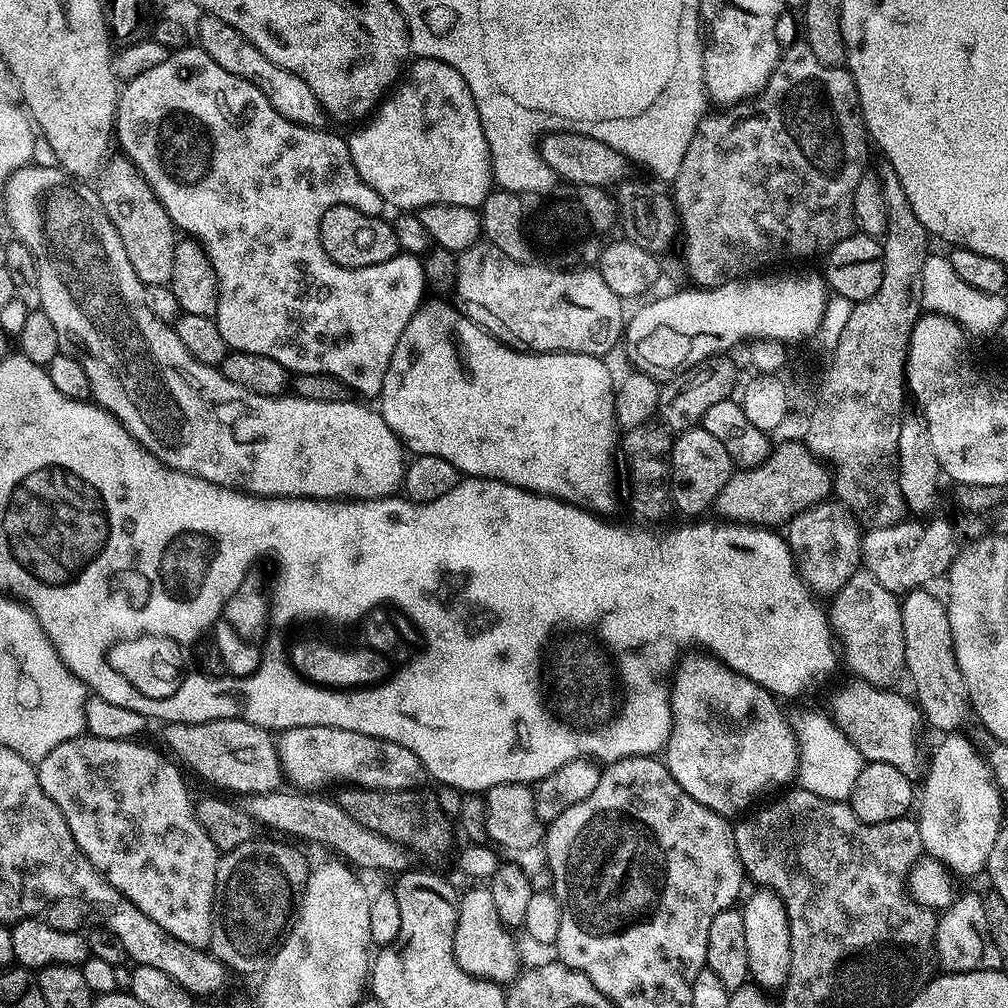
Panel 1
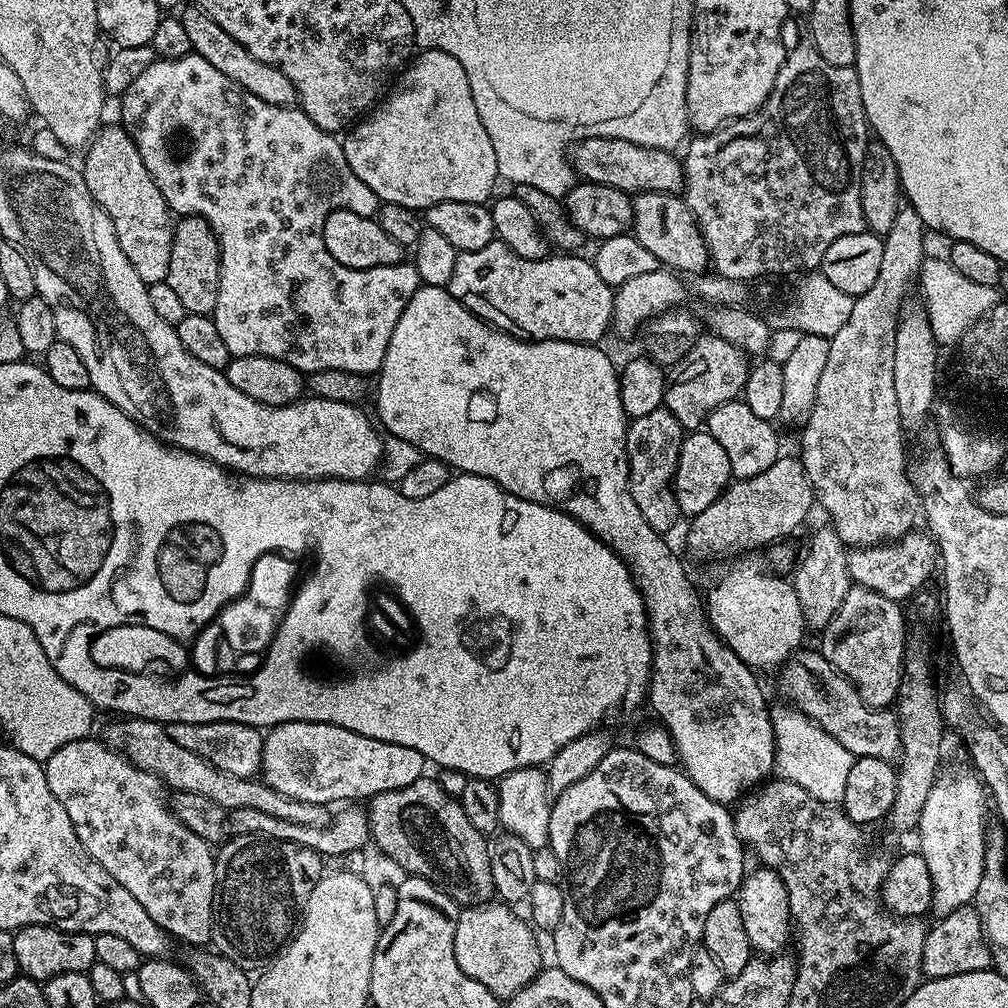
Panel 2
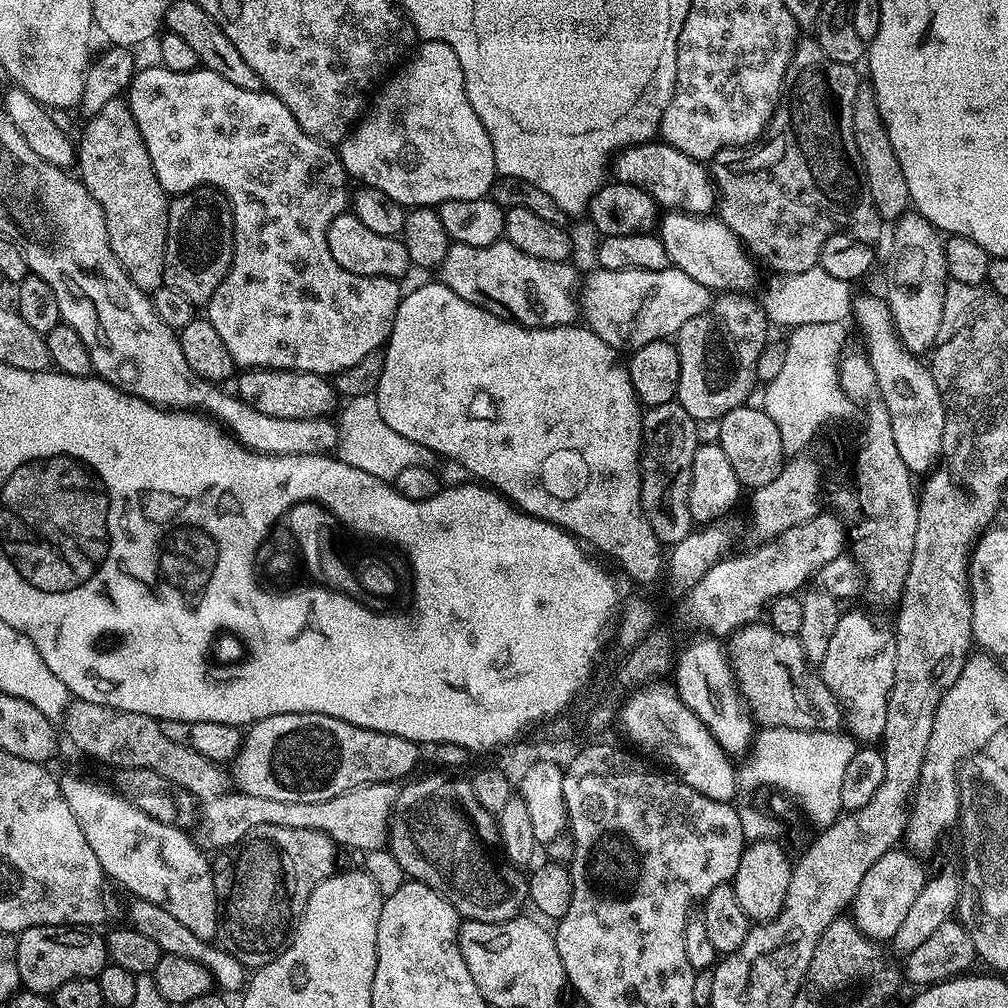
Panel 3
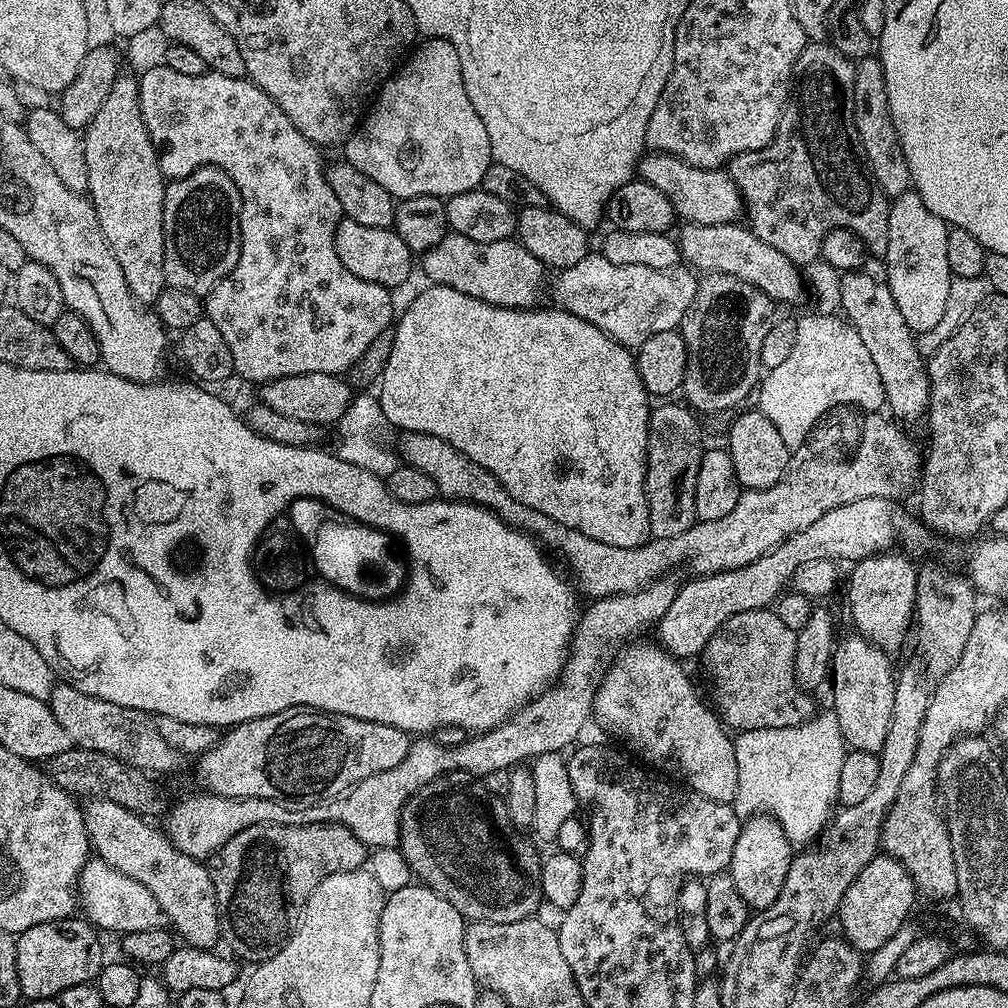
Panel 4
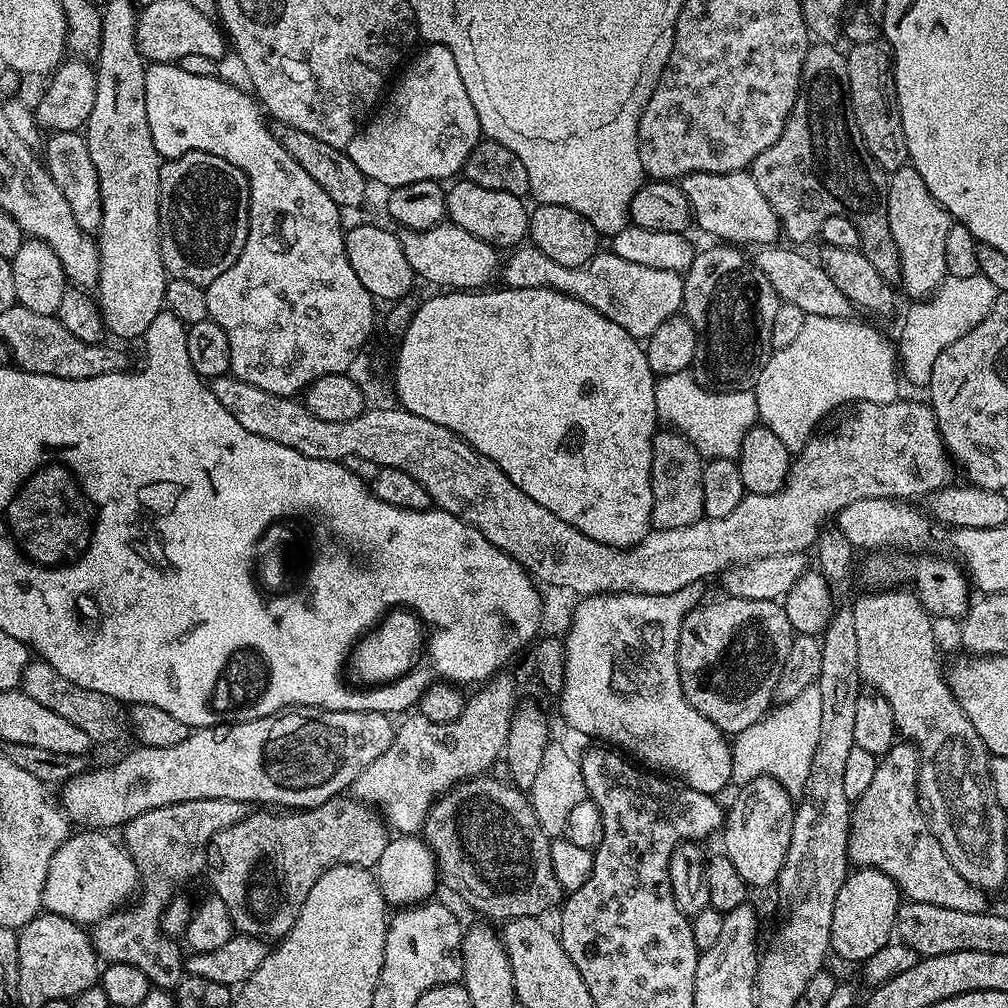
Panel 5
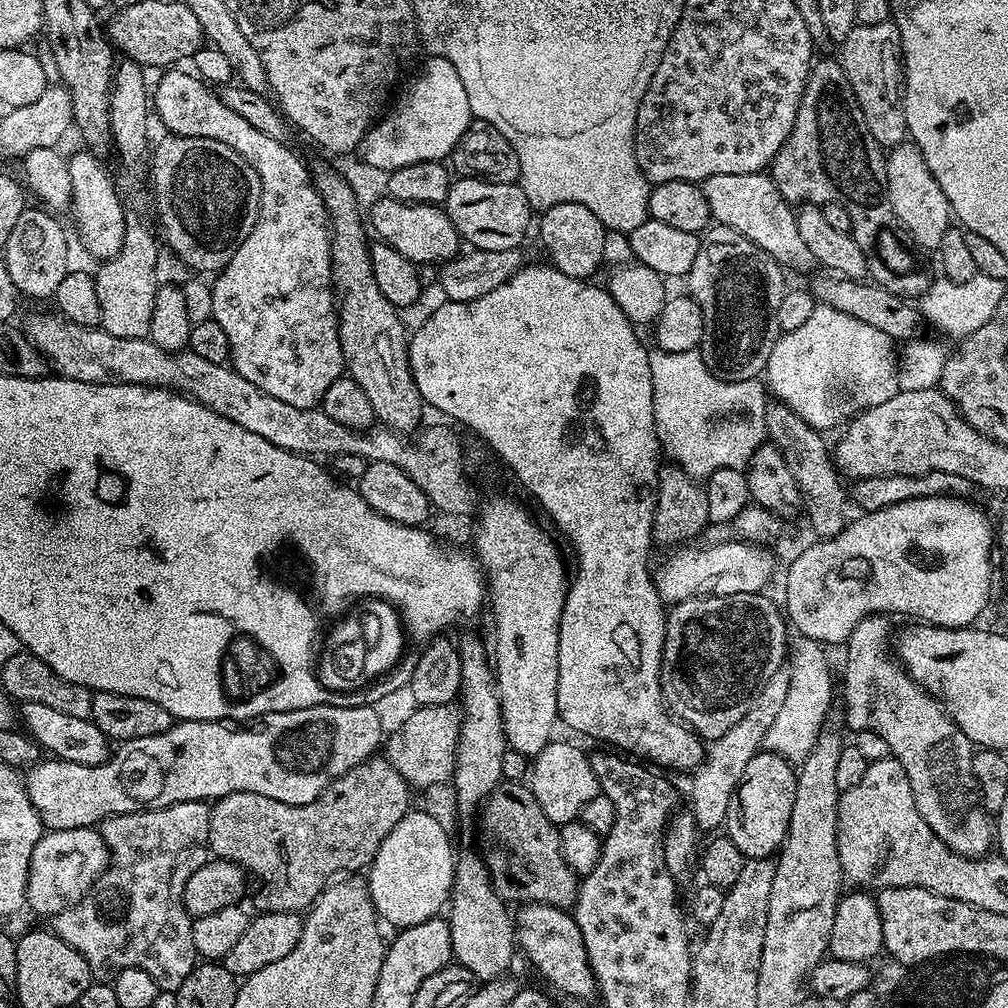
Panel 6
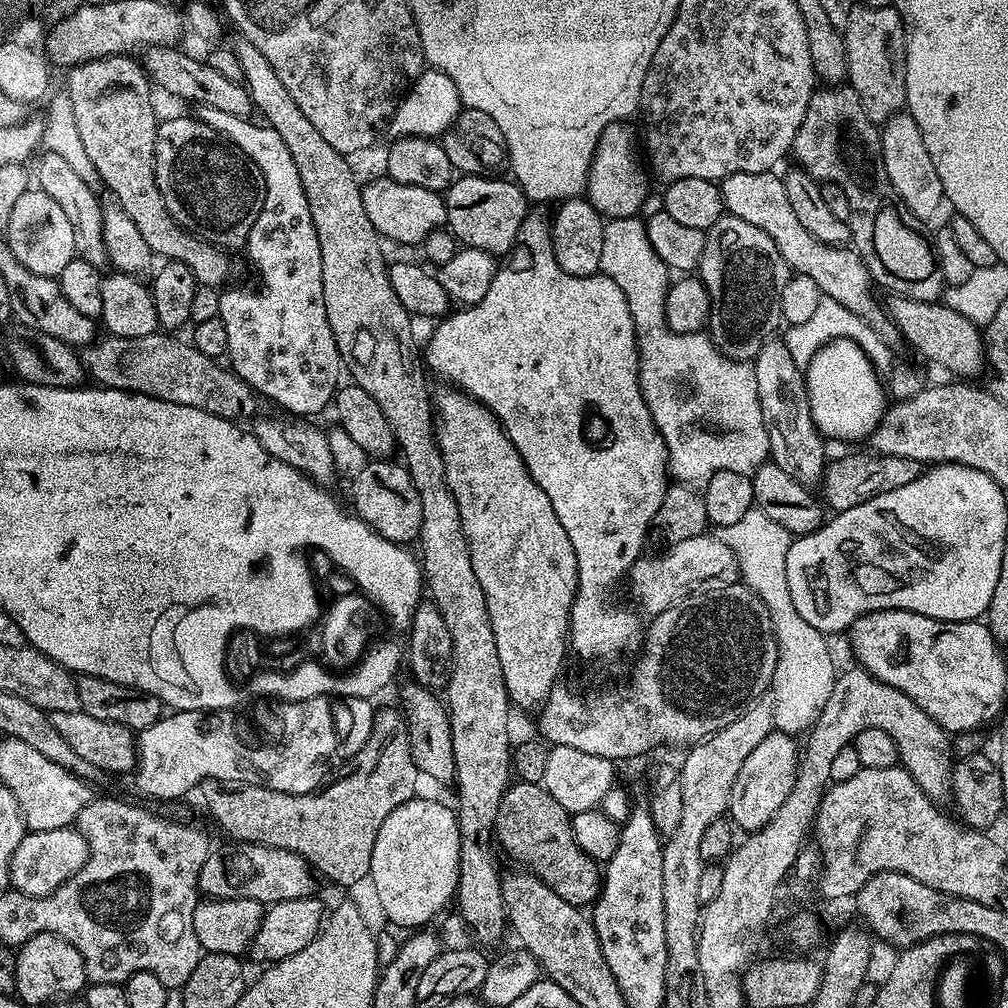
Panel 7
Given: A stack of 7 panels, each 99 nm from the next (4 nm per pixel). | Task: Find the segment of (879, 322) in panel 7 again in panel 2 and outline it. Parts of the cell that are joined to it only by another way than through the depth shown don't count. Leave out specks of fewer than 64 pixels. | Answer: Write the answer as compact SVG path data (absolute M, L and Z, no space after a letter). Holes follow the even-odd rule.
M595 136L578 140L570 149L570 163L577 177L589 184L605 184L623 192L674 192L684 191L684 165L669 150L658 150L626 142L622 138Z

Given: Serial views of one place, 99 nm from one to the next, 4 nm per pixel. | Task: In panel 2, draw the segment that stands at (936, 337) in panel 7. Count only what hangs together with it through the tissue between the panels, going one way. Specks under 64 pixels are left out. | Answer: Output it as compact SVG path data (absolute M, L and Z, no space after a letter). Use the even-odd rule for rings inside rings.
M637 192L632 196L631 235L635 236L654 258L658 258L665 269L675 270L680 274L703 273L709 267L710 257L704 235L700 233L694 214L688 209L683 195L674 192Z

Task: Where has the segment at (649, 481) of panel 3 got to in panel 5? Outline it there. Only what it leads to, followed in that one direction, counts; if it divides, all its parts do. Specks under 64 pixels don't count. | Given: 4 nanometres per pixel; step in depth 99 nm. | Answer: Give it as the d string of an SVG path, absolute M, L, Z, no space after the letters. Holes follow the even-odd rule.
M660 430L652 437L650 486L653 529L678 530L678 526L690 526L705 519L702 502L702 474L705 463L705 457L701 456L700 451L681 432Z

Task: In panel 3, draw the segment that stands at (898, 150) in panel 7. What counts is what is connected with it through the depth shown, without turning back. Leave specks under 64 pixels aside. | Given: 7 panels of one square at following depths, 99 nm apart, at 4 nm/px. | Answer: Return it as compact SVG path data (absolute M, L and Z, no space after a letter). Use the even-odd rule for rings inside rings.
M915 210L905 212L895 221L894 228L896 261L892 264L892 281L886 291L888 309L904 349L913 354L928 354L940 340L939 327L943 320L944 289L948 280L944 240L937 228Z

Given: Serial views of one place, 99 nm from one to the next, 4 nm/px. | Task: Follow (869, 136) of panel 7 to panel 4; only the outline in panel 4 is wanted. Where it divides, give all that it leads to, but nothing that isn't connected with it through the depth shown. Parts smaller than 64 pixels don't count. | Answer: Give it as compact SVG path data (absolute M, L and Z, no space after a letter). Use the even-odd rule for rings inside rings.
M805 43L792 71L792 87L774 138L762 150L743 152L730 161L730 175L740 187L747 227L758 234L766 246L774 246L774 250L786 254L786 258L798 266L807 266L820 256L820 243L832 228L845 228L858 234L865 249L871 255L873 252L876 258L886 254L886 246L890 242L890 200L872 178L852 117L855 73L856 64L831 44Z

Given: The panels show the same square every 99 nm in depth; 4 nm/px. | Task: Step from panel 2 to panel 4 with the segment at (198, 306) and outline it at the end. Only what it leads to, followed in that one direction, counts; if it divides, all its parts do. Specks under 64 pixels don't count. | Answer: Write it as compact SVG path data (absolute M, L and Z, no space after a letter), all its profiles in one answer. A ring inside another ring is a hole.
M201 166L177 180L168 180L164 189L164 283L201 298L234 266L240 257L240 191L220 168Z

